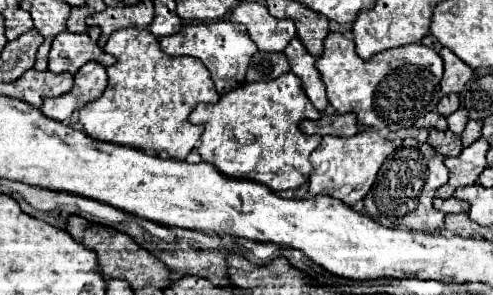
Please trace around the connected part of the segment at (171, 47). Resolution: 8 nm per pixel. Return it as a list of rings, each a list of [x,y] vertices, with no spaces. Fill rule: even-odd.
[[[216,21],[216,23],[198,23],[198,25],[184,25],[180,33],[168,35],[160,39],[160,49],[168,55],[190,55],[208,67],[214,87],[220,95],[226,95],[244,85],[244,75],[250,63],[250,57],[258,51],[254,41],[248,37],[246,27],[232,21]]]

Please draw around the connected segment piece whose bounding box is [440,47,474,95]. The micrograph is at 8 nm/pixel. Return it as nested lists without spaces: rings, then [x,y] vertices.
[[[442,49],[440,51],[442,59],[444,59],[444,77],[440,81],[442,93],[460,93],[462,87],[466,85],[466,81],[472,77],[472,67],[468,67],[462,59],[458,59],[450,49]]]

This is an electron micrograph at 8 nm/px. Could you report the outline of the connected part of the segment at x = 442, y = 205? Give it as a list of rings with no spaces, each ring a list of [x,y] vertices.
[[[436,197],[434,209],[442,211],[442,213],[462,213],[462,211],[468,211],[468,205],[462,199],[456,199],[456,197],[450,197],[450,199]]]

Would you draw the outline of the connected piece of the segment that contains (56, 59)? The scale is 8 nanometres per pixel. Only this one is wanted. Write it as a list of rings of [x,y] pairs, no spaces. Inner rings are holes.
[[[90,27],[84,33],[70,33],[70,31],[58,33],[52,41],[48,69],[56,75],[58,73],[74,75],[88,61],[96,61],[104,67],[114,65],[116,59],[98,47],[98,37],[100,37],[98,27]]]

